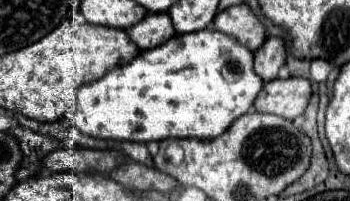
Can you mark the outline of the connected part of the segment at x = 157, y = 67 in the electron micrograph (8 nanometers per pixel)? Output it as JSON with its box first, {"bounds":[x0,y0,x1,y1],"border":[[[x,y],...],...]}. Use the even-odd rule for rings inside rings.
{"bounds":[65,29,263,141],"border":[[[203,29],[187,35],[175,35],[163,45],[139,53],[131,63],[115,67],[99,81],[79,87],[77,103],[65,113],[81,133],[113,141],[163,141],[173,137],[213,139],[219,137],[237,117],[247,113],[261,91],[263,81],[253,73],[253,53],[215,29]],[[225,67],[231,67],[231,81],[225,79]]]}

